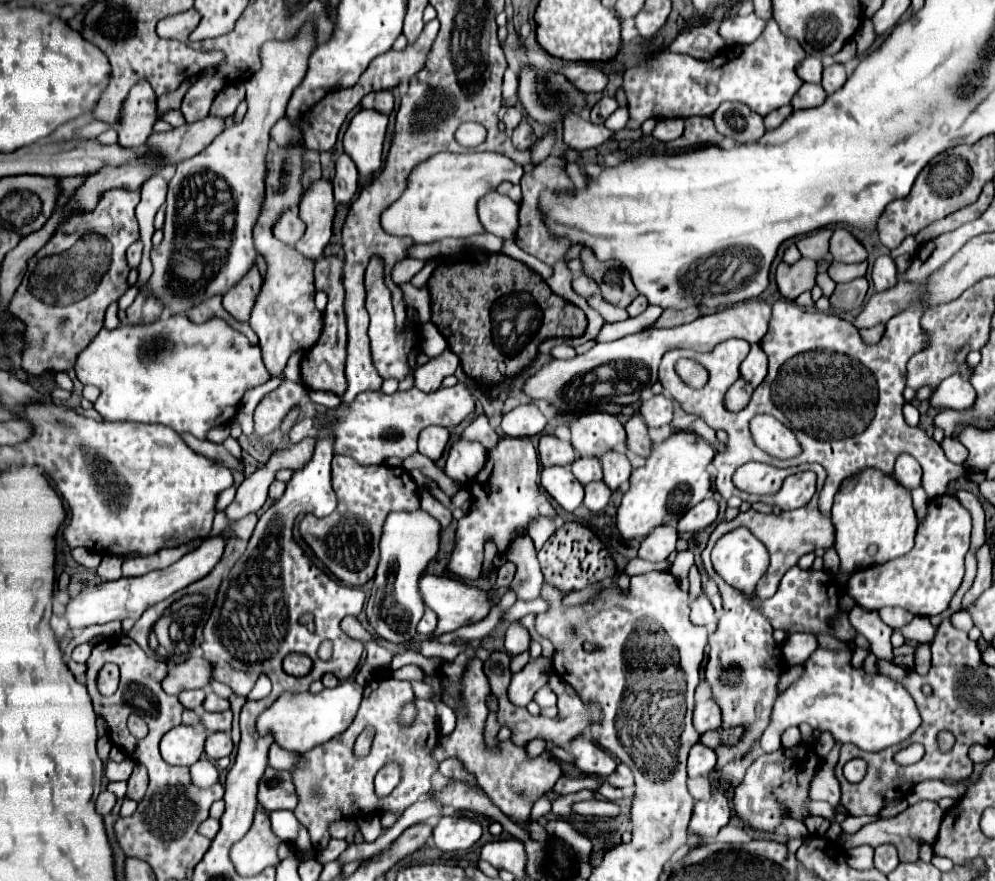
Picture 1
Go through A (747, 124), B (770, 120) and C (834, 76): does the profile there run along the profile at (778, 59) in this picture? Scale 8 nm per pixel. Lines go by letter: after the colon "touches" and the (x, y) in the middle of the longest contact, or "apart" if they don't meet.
A: touches (739, 102)
B: touches (776, 108)
C: apart

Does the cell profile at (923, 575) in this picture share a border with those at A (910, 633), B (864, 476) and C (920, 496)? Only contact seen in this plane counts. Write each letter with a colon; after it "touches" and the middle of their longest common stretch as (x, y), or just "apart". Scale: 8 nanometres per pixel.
A: touches (921, 615)
B: touches (892, 558)
C: touches (926, 512)

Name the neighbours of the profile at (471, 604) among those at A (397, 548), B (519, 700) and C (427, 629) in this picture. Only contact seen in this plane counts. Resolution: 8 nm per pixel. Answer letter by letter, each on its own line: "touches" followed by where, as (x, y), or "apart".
A: touches (421, 591)
B: apart
C: touches (436, 617)

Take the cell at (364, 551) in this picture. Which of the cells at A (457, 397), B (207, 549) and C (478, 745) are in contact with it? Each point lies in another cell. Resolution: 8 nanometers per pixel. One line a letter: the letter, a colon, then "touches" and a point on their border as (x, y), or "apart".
A: touches (356, 460)
B: apart
C: apart

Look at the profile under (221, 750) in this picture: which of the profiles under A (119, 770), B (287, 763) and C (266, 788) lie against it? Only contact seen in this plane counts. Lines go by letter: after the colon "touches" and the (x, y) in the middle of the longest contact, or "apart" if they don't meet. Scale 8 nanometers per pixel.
A: apart
B: apart
C: apart

